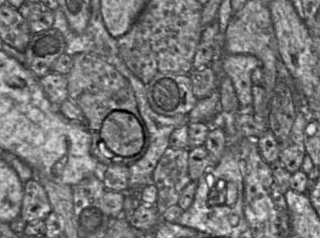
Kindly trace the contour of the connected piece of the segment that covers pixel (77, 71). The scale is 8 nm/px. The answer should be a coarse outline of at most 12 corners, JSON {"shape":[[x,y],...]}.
{"shape":[[79,53],[66,75],[101,168],[141,158],[114,155],[100,137],[105,118],[133,114],[148,131],[129,81],[96,55]]}

